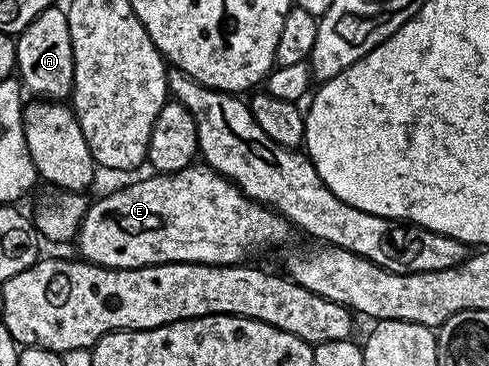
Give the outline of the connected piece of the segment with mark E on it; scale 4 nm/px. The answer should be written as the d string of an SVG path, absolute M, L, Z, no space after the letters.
M192 164L183 170L178 170L172 174L160 174L158 172L150 175L152 178L143 178L140 182L135 182L132 186L123 186L120 190L115 190L112 194L107 194L104 198L99 198L90 203L87 207L87 215L79 229L77 245L79 245L78 257L84 262L92 262L98 266L108 266L118 270L128 270L129 268L141 268L142 266L160 266L162 262L199 262L202 266L237 266L244 261L246 254L259 254L262 250L271 250L274 246L279 246L282 242L287 242L293 233L293 227L286 218L282 218L277 211L262 206L249 196L241 192L241 188L229 181L224 174L219 174L206 164Z

